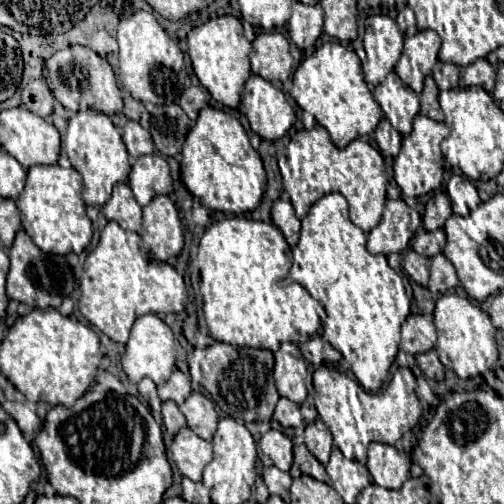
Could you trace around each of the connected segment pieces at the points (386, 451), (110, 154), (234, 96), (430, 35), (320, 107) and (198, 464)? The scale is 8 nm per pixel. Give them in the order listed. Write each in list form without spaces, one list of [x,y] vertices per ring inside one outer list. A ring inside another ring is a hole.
[[[371,442],[367,456],[367,468],[377,486],[399,490],[409,478],[411,458],[405,452],[399,452],[395,446]]]
[[[87,108],[71,116],[65,134],[65,152],[73,168],[83,176],[83,200],[87,206],[103,206],[109,200],[113,186],[117,182],[125,182],[131,170],[129,154],[119,130],[113,126],[107,114],[97,112],[95,108]]]
[[[219,16],[209,20],[187,34],[189,56],[193,62],[193,72],[199,82],[209,90],[209,94],[223,106],[237,108],[241,102],[241,92],[245,80],[251,76],[249,52],[251,42],[243,36],[243,26],[235,16]]]
[[[421,30],[415,36],[405,38],[405,50],[395,66],[395,72],[417,94],[423,90],[423,80],[431,74],[431,68],[437,62],[439,48],[441,38],[433,30]]]
[[[339,42],[321,44],[311,58],[303,60],[297,66],[291,96],[305,112],[313,114],[315,120],[327,128],[337,148],[345,148],[351,140],[371,134],[383,118],[381,106],[375,102],[363,80],[361,62],[357,54],[341,46]]]
[[[181,428],[181,432],[175,434],[171,444],[173,460],[179,468],[179,472],[193,482],[201,482],[201,472],[213,460],[213,446],[207,440],[201,440],[191,428]]]

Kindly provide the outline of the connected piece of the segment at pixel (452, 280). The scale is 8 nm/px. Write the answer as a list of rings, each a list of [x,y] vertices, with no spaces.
[[[437,254],[431,258],[431,280],[429,280],[429,290],[431,292],[445,292],[451,290],[459,284],[457,274],[453,264],[443,256]]]

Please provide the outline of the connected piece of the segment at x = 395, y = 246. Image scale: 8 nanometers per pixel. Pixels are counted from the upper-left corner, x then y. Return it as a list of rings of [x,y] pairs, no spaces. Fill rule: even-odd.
[[[401,198],[387,200],[383,220],[369,232],[367,250],[371,254],[391,254],[407,248],[411,236],[422,225],[421,215]]]

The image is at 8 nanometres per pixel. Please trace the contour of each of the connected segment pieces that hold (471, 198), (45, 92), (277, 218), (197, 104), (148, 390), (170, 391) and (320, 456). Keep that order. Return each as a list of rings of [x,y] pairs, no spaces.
[[[451,176],[446,186],[453,214],[466,216],[481,203],[473,181],[465,176]]]
[[[45,78],[41,80],[33,80],[29,82],[23,90],[21,90],[21,96],[23,96],[23,106],[39,116],[43,116],[45,120],[51,118],[51,112],[53,112],[53,92],[49,90],[49,86],[45,84]]]
[[[279,198],[279,200],[273,202],[271,220],[283,232],[285,240],[293,248],[297,244],[297,240],[299,240],[299,226],[301,226],[301,222],[295,216],[295,210],[293,210],[293,206],[291,206],[291,202],[287,198]]]
[[[189,86],[181,94],[181,98],[179,98],[179,106],[185,110],[185,114],[191,120],[197,120],[199,110],[203,110],[207,106],[207,94],[205,94],[205,90],[199,88],[199,86]]]
[[[143,378],[143,380],[137,384],[137,388],[139,388],[139,394],[145,398],[145,402],[149,404],[149,408],[151,408],[155,414],[159,414],[159,412],[161,412],[161,400],[159,400],[159,396],[157,396],[157,386],[155,386],[155,382],[149,380],[149,378]]]
[[[175,370],[173,376],[167,380],[167,384],[159,388],[161,400],[173,400],[177,404],[183,404],[189,394],[191,394],[191,382],[181,370]]]
[[[315,420],[315,422],[307,424],[307,428],[305,428],[305,446],[309,448],[309,452],[321,464],[329,462],[329,452],[333,448],[333,436],[321,420]]]

